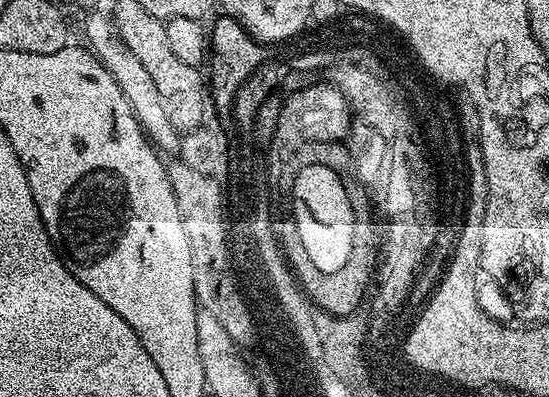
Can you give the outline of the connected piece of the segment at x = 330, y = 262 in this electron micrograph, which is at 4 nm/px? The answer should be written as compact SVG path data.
M321 164L311 167L299 175L298 183L293 183L289 200L295 218L293 231L300 235L309 261L325 273L336 273L349 261L354 239L354 213L339 173Z

